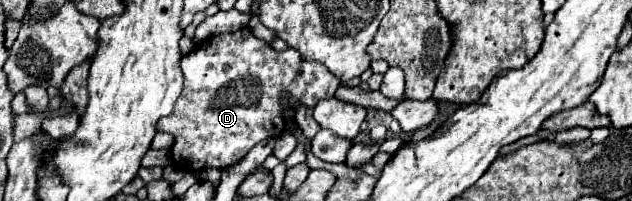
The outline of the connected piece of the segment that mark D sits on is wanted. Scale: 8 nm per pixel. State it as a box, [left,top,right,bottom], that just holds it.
[158,28,340,172]

